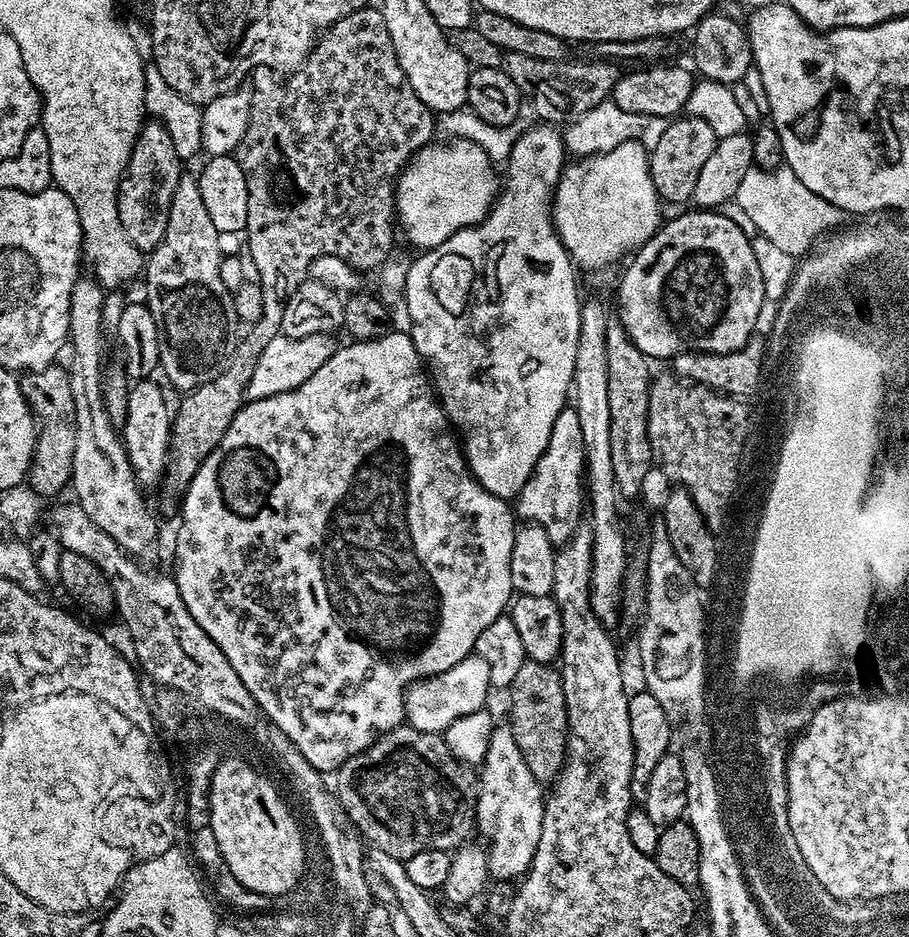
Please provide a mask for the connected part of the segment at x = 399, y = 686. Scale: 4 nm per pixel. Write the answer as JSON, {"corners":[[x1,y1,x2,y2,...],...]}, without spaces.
{"corners":[[393,330,377,340,356,340,348,343,352,344,346,345,345,348,344,345,337,347,336,353,326,362,322,362,322,366,318,366,318,370,314,370,314,374,310,374,310,378,306,378,306,382,302,382,302,386,298,386,294,390,286,390,277,396,267,396,261,400,248,400,245,403,234,418,230,430,222,438,220,445,205,458,200,469,194,474,187,492,184,493,182,497,184,517,180,520,180,533,176,536,177,564,174,579,182,594,182,602,186,606,186,610,190,610,194,622,198,622,198,626,202,626,202,630,206,630,206,634,216,643,218,650,222,650,222,654,226,654,226,662,230,662,230,666,234,666,234,674,238,674,238,678,242,678,246,689,249,690,254,702,266,717,267,723,282,730,282,734,286,734,287,738,290,738,290,742,302,752,306,762,310,762,310,766,323,774,335,773,337,768,359,755,360,752,365,752,387,732,401,727,406,720,404,693,412,685,417,684,420,680,428,680,431,676,438,676,446,670,450,670,450,666,462,662,462,658,473,655,478,638,486,630,486,626,490,626,490,622,505,615,506,609,513,599,510,560,514,554,514,538,518,531,518,520,514,515,513,505,500,496,490,494,490,490,483,488,472,477,472,472,468,469,468,462,464,458,461,441,444,412,444,405,434,395,433,381,414,346,411,335,407,331]]}

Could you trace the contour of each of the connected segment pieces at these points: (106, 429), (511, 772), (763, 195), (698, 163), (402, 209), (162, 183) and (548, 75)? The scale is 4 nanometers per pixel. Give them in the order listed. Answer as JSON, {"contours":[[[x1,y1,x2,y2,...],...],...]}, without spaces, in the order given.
{"contours":[[[81,278,77,280,70,298,70,394,74,394,76,423,70,492,76,495,73,497,94,521,94,526,102,526,102,530,106,530,106,534,110,534,110,538,114,538,114,542,118,542,118,546,122,546,122,550,126,550,126,554,133,560,149,562,156,556,160,532,156,529,156,520,151,510,143,508,142,485,136,480,121,433,108,416,104,402,100,362,106,337,102,316,105,293,105,289,95,279]],[[493,727,490,750,478,772,480,796,476,799,476,828,488,839,488,874,495,880,527,877,544,829,545,789,536,781,511,727]],[[753,166,742,178,735,203,761,235,795,258,805,255,811,249,814,238,819,239,822,232,833,231,842,219,840,208,814,194,787,166,775,169]],[[681,115,673,119,667,126,658,146,650,149,648,165,654,178,656,192,661,201,672,204,687,205,692,199,694,188,698,186,698,176,702,174,702,166,706,166,710,154,714,154,717,136,708,122,702,118]],[[452,138,447,142,449,144,433,142,419,149,404,167,400,179,396,182,396,220,399,227,400,224,404,227,409,242,416,247,416,250,436,248,442,242,449,240,458,230,479,224,491,212,492,205,495,204,502,188,501,181,499,179,496,181,497,165,475,140]],[[149,119,141,127,132,148,124,176,120,180,118,196,122,230,126,230,126,238,130,238,140,252,151,254,166,234,170,202,174,202,174,190,178,190,182,175,180,167,182,161,174,150,174,142,170,142,170,134,166,134,166,126,162,126,158,120]],[[504,53,504,72,512,79,514,86,518,86,521,94,532,99,533,110,544,119,541,121,552,126,563,125,569,118,582,116,607,101,622,75,621,69,616,69,619,67,607,60,596,58,592,60,593,64,583,64,572,59,543,60,530,58,526,54]]]}

